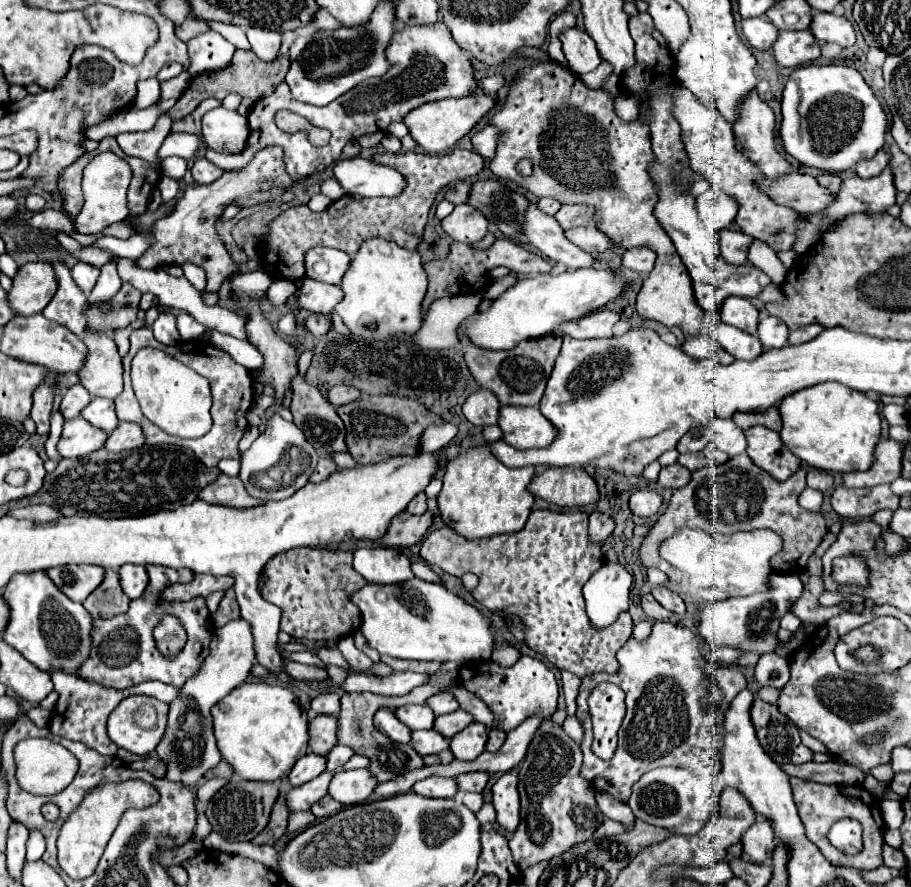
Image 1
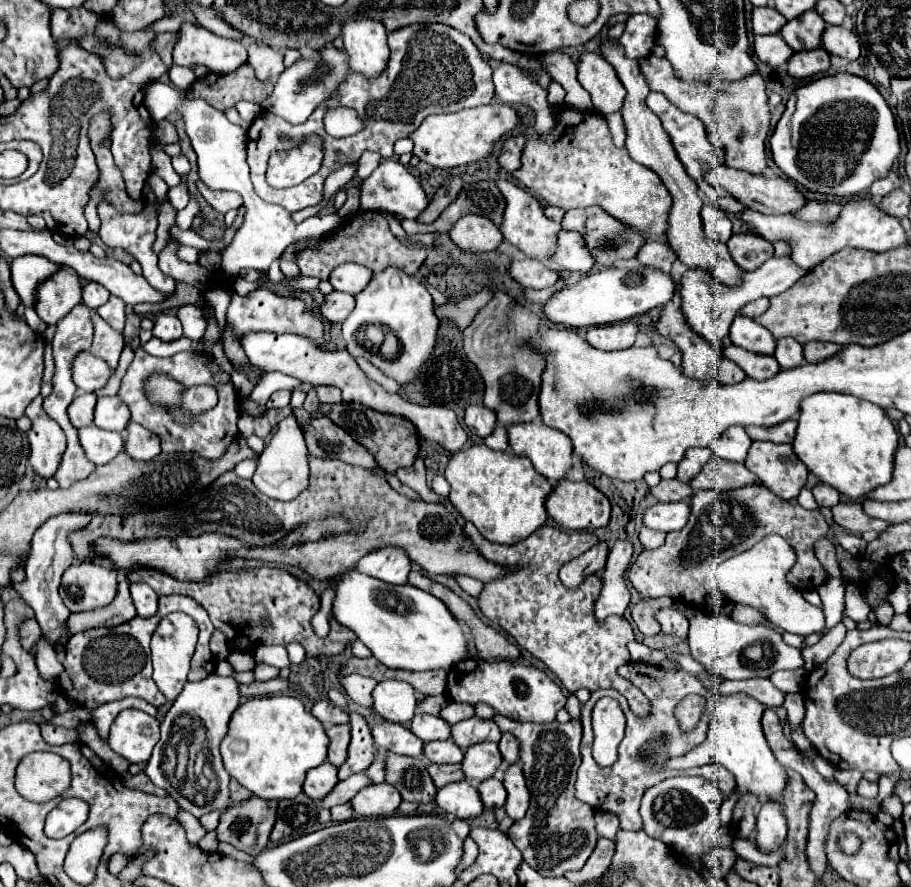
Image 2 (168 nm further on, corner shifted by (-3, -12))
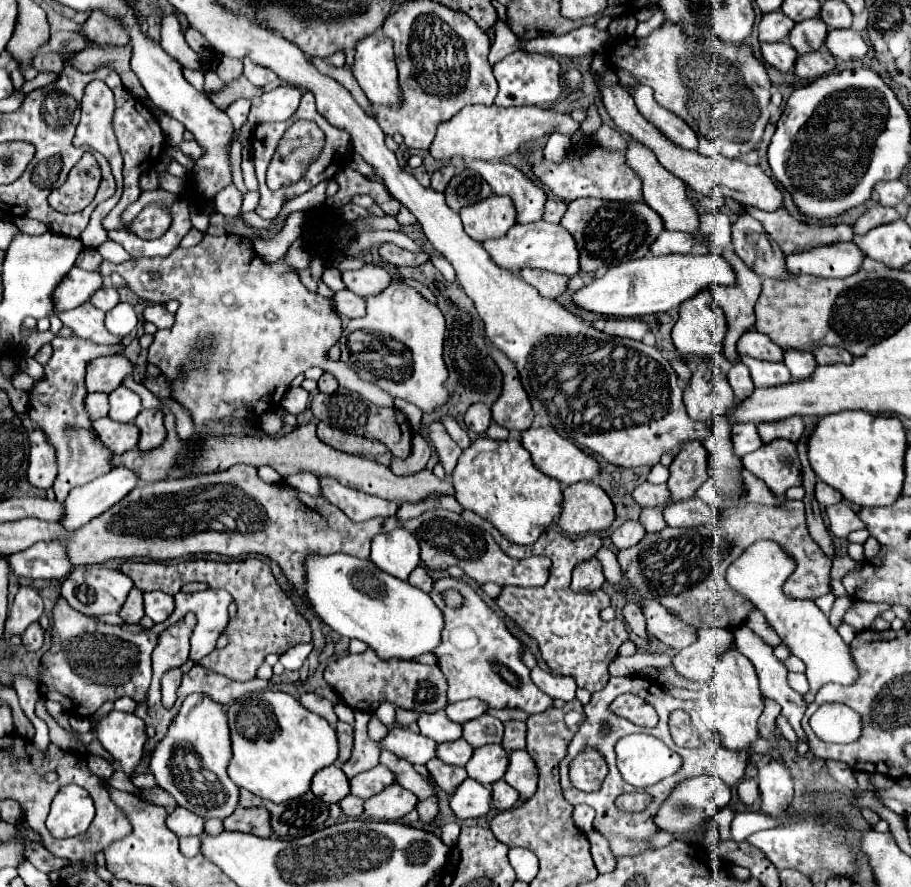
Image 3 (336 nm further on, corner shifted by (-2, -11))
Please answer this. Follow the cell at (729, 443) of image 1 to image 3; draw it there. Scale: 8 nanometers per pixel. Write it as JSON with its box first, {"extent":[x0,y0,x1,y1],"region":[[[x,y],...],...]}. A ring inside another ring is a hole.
{"extent":[732,423,764,457],"region":[[[734,423],[732,443],[734,443],[734,453],[738,457],[744,457],[746,453],[752,453],[764,445],[754,423]]]}

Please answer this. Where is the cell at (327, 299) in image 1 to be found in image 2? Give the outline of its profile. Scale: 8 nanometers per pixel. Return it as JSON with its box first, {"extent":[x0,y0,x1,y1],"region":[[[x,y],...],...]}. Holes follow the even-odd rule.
{"extent":[319,292,355,322],"region":[[[331,292],[325,296],[323,304],[319,306],[319,312],[329,320],[329,322],[343,322],[355,306],[355,298],[351,294],[343,292]]]}

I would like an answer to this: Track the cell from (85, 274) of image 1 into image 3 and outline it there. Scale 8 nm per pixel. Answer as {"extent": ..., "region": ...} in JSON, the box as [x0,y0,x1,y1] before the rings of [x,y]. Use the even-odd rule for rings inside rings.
{"extent":[90,285,120,311],"region":[[[104,285],[102,289],[98,289],[98,291],[92,295],[90,303],[94,303],[94,307],[98,307],[98,309],[102,309],[102,311],[110,311],[110,309],[114,309],[114,307],[120,303],[120,295],[118,295],[118,291],[116,291],[114,287]]]}

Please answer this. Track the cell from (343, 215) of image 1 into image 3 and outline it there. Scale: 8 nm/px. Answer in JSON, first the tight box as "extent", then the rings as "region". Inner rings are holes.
{"extent":[380,243,430,267],"region":[[[384,243],[380,247],[380,255],[384,261],[392,263],[392,265],[410,265],[410,267],[418,267],[422,263],[426,263],[430,257],[426,253],[412,253],[412,251],[406,251],[406,249],[400,249],[396,247],[394,243]]]}

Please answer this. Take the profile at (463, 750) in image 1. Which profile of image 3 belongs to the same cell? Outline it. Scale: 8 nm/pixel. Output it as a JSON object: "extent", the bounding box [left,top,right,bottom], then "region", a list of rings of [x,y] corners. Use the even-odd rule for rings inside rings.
{"extent":[466,745,508,785],"region":[[[486,745],[478,747],[472,759],[466,763],[468,777],[482,785],[492,785],[504,777],[508,769],[508,753],[502,745]]]}

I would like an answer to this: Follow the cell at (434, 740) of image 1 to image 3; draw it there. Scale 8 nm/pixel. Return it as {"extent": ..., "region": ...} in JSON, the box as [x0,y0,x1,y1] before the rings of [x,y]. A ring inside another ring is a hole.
{"extent":[436,739,474,767],"region":[[[456,739],[456,741],[450,741],[450,743],[442,743],[436,749],[438,759],[442,759],[444,763],[460,765],[460,767],[464,767],[468,763],[472,753],[474,753],[474,747],[470,747],[466,743],[466,739]]]}

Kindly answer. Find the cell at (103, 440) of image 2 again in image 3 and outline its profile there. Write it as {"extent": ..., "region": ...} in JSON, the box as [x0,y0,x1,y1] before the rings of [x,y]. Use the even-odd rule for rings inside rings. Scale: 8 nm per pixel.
{"extent":[94,417,140,455],"region":[[[104,417],[94,421],[94,429],[98,431],[102,443],[106,443],[106,447],[110,447],[110,451],[114,451],[116,455],[138,447],[140,429],[134,423],[118,423],[110,417]]]}

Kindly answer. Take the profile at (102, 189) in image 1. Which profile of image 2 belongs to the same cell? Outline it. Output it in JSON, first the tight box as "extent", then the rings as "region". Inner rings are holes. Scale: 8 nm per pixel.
{"extent":[97,200,177,292],"region":[[[99,200],[97,212],[99,212],[99,218],[101,218],[101,226],[99,226],[99,230],[97,230],[99,240],[101,240],[105,246],[123,248],[125,252],[129,252],[131,256],[135,256],[135,258],[139,260],[139,264],[143,266],[143,276],[147,278],[147,282],[149,282],[153,288],[159,288],[161,292],[175,292],[177,282],[159,270],[159,266],[157,266],[157,256],[155,256],[155,252],[151,250],[151,244],[153,244],[153,240],[155,240],[155,230],[157,230],[157,214],[155,214],[155,210],[149,208],[149,206],[145,206],[145,210],[143,210],[141,214],[125,214],[125,212],[119,212],[111,202]]]}

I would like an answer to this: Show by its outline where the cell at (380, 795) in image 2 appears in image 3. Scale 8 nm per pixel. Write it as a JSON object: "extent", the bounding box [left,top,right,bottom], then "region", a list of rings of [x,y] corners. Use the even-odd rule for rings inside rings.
{"extent":[364,783,418,821],"region":[[[394,783],[390,787],[386,787],[386,791],[366,799],[364,815],[374,821],[378,821],[378,819],[380,821],[398,821],[406,813],[414,811],[416,803],[418,803],[418,797],[412,791]]]}

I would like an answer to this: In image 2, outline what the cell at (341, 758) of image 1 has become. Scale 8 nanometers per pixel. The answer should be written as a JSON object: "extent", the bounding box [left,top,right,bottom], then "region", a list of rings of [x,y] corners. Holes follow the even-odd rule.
{"extent":[337,714,377,780],"region":[[[351,714],[349,726],[351,726],[349,756],[347,756],[345,764],[339,766],[339,774],[337,774],[339,780],[349,778],[351,774],[363,772],[377,754],[377,748],[373,744],[373,736],[371,736],[371,730],[369,730],[365,718],[361,718],[359,714]]]}

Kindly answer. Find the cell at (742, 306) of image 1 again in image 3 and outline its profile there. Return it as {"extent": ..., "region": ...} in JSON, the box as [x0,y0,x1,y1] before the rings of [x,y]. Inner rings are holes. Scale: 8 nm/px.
{"extent":[738,329,784,361],"region":[[[750,329],[746,335],[742,335],[742,339],[738,341],[738,353],[760,359],[760,361],[782,361],[784,359],[784,351],[756,329]]]}

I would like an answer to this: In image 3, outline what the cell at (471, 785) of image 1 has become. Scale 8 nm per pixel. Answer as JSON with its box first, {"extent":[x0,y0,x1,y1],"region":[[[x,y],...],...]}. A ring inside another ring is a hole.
{"extent":[492,779,520,811],"region":[[[500,779],[492,785],[492,805],[496,809],[500,811],[512,809],[518,803],[518,799],[520,799],[520,793],[514,787],[510,787],[506,781]]]}

